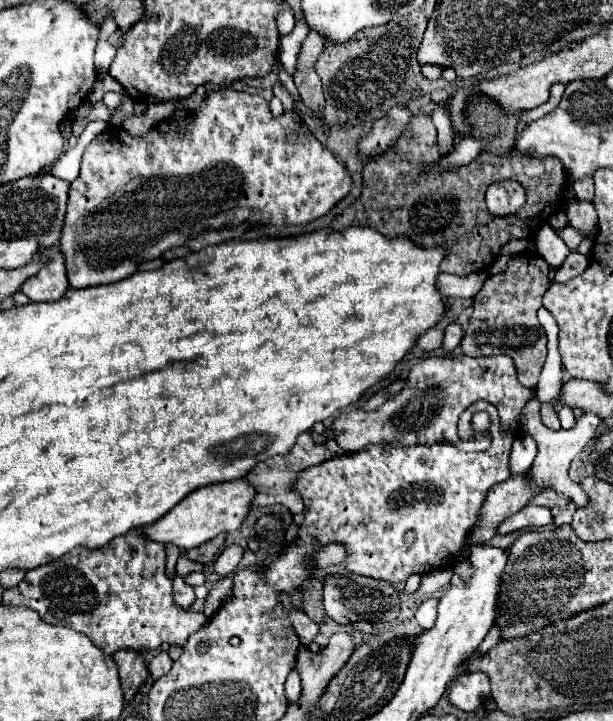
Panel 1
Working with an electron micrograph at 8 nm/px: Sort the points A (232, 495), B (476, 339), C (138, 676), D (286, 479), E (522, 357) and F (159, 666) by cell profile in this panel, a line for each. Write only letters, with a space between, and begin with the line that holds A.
A
B E
C
D
F

